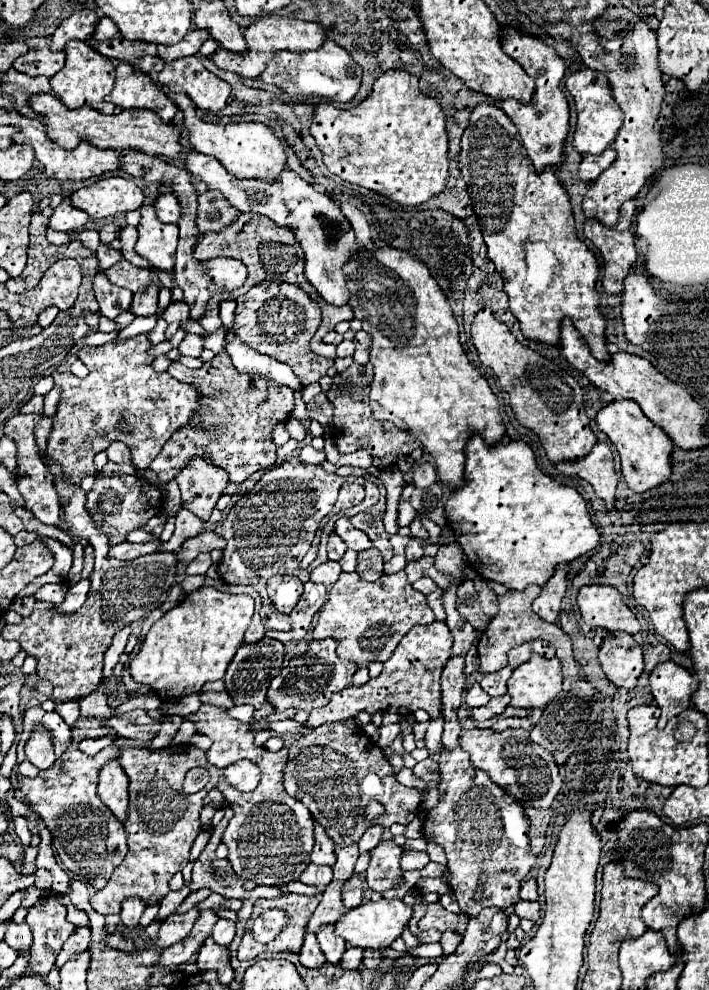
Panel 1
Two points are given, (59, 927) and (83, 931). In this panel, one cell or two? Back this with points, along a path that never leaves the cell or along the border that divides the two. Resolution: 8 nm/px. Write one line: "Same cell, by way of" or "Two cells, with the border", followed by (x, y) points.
Two cells, with the border (56, 966), (57, 956), (65, 940), (75, 932), (76, 927)

